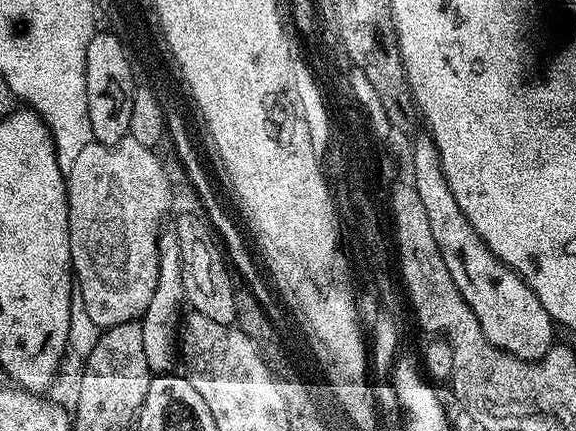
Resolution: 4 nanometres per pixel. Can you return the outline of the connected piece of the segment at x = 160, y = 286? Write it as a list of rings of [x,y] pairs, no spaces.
[[[167,228],[159,236],[157,288],[153,292],[153,300],[149,300],[149,308],[145,308],[141,319],[142,341],[152,375],[170,374],[176,369],[177,339],[181,334],[181,315],[184,310],[183,281],[179,275],[179,246],[175,243],[174,229]]]

